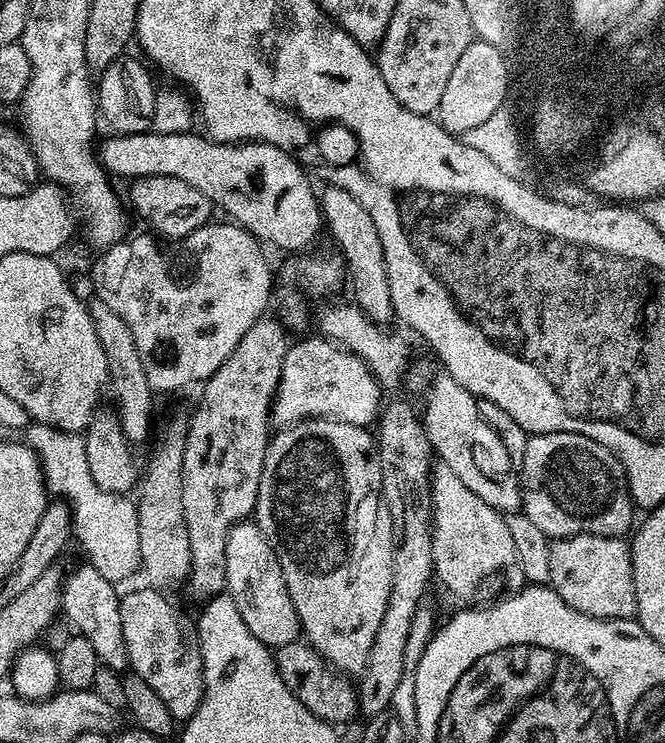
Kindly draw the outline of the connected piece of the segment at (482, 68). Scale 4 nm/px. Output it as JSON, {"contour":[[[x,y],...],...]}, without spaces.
{"contour":[[[479,38],[473,39],[470,46],[458,58],[454,71],[446,81],[446,91],[442,94],[442,102],[436,107],[435,115],[438,123],[447,132],[463,134],[466,130],[474,130],[474,126],[486,122],[490,114],[505,107],[504,99],[508,96],[510,73],[508,64],[495,44],[488,44]]]}

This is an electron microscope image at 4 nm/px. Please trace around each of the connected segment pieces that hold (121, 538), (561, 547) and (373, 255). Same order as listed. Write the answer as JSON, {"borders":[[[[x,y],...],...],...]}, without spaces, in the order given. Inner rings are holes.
{"borders":[[[[29,423],[22,433],[23,443],[36,451],[40,459],[40,468],[44,471],[44,483],[53,497],[65,501],[72,511],[72,530],[75,543],[80,543],[80,548],[85,552],[87,563],[95,568],[109,570],[116,568],[116,572],[122,579],[128,580],[132,575],[141,571],[140,547],[138,546],[138,514],[136,513],[135,499],[124,494],[107,492],[94,482],[90,475],[90,466],[86,463],[86,442],[79,432],[63,432],[52,426]]],[[[562,536],[550,543],[550,587],[574,610],[603,620],[631,620],[635,617],[638,598],[634,590],[632,549],[627,539],[618,536]]],[[[335,186],[325,189],[318,196],[322,220],[326,225],[326,232],[340,243],[338,252],[344,258],[344,266],[350,277],[350,288],[352,284],[351,299],[375,324],[391,325],[394,313],[390,298],[390,278],[386,278],[386,254],[382,254],[382,238],[378,238],[378,230],[370,214],[366,214],[362,202],[358,202],[354,194],[346,194],[346,190]]]]}

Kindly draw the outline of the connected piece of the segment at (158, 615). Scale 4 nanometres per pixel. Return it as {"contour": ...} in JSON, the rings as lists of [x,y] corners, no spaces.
{"contour":[[[151,586],[136,588],[133,592],[124,592],[120,597],[122,614],[122,638],[126,638],[128,662],[133,673],[139,675],[155,691],[176,722],[187,722],[198,710],[204,693],[204,663],[200,653],[200,636],[196,632],[193,617],[179,612],[163,591]]]}

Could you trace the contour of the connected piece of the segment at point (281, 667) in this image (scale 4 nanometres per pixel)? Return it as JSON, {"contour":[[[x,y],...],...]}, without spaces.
{"contour":[[[299,639],[275,649],[276,665],[280,676],[286,682],[286,686],[318,718],[322,718],[327,724],[341,726],[347,720],[357,719],[358,705],[356,703],[357,685],[352,684],[345,673],[335,669],[327,660],[323,660],[312,648],[311,644],[301,642]]]}

